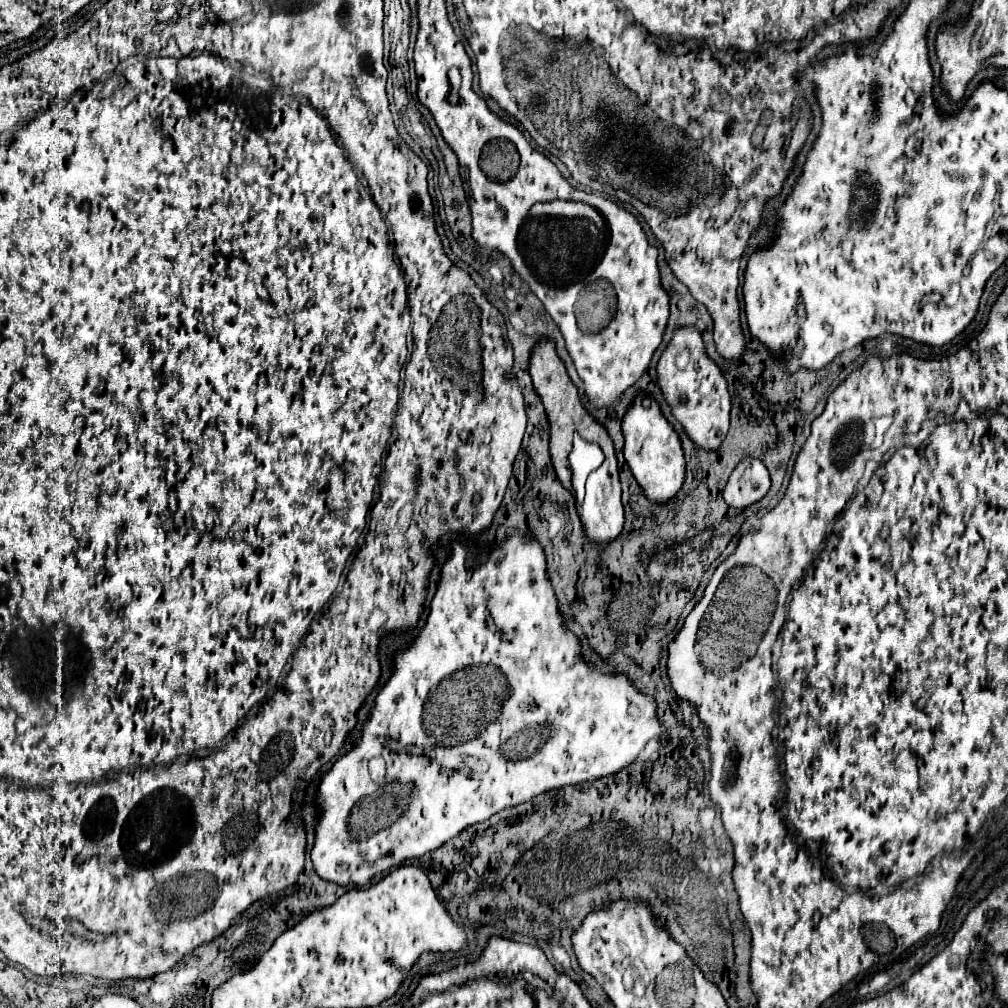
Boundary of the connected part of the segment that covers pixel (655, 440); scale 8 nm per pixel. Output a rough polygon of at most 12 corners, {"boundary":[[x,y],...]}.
{"boundary":[[636,396],[624,456],[652,502],[676,496],[684,452],[660,404]]}

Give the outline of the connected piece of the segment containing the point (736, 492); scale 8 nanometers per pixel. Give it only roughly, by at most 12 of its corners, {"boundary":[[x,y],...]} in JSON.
{"boundary":[[746,456],[730,478],[728,504],[746,508],[770,488],[764,462]]}

